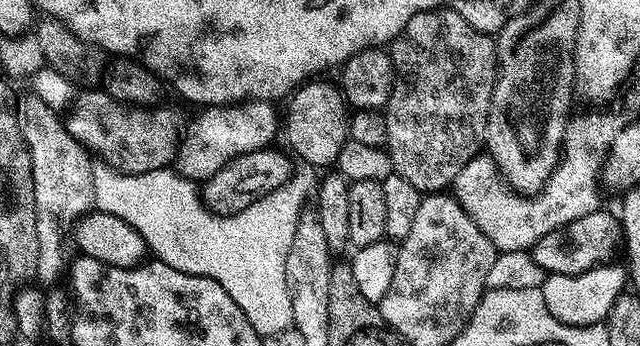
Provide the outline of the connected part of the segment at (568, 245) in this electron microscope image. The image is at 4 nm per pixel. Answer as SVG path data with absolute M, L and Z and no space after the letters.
M604 207L595 209L590 215L582 215L582 219L574 219L554 231L550 231L550 235L542 235L542 239L538 239L538 243L532 246L530 252L534 261L544 269L545 274L561 273L573 277L579 273L597 269L600 265L607 265L615 258L612 256L615 255L616 249L618 253L622 245L622 230L617 214L615 212L607 213L606 209Z

